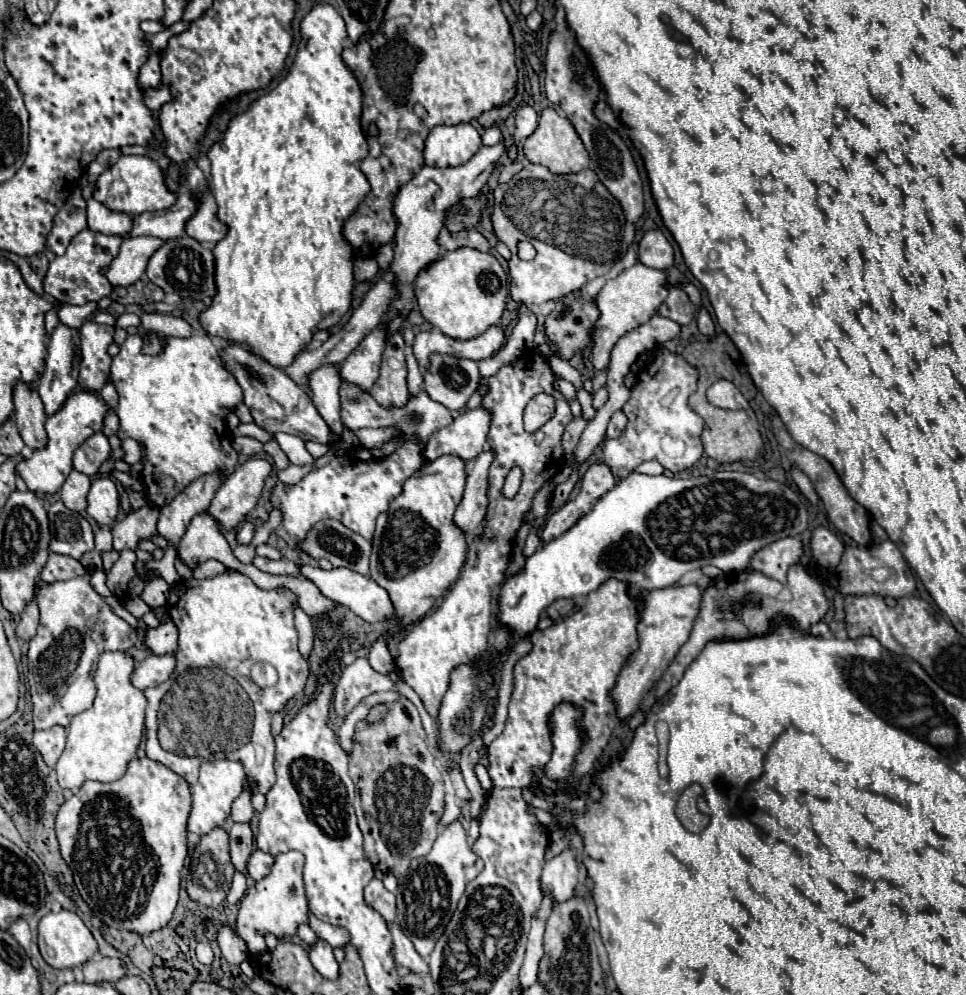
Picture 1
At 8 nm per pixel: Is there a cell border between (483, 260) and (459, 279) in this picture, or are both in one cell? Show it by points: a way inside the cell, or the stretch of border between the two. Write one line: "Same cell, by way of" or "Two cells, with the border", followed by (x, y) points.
Same cell, by way of (470, 267)

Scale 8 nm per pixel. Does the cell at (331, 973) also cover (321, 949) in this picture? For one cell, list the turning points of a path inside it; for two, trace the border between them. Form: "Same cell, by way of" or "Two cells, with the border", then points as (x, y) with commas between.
Same cell, by way of (327, 961)

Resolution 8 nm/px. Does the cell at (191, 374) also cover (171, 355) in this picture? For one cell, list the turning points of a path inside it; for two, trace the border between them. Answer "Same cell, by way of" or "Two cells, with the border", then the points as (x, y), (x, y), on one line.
Same cell, by way of (183, 364)

